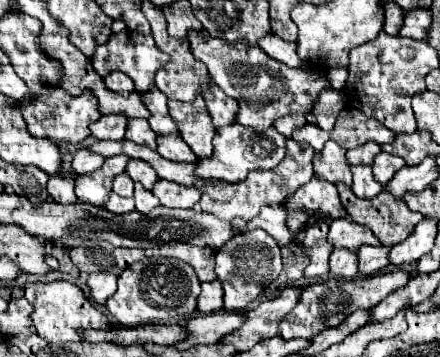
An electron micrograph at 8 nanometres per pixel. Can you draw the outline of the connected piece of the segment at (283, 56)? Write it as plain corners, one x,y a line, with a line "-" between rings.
269,33
267,37
261,37
261,41
257,41
257,45
273,59
285,63
287,67
297,67
297,69
308,69
308,64
297,57
297,51
295,51
295,45
291,43
283,43
277,35

